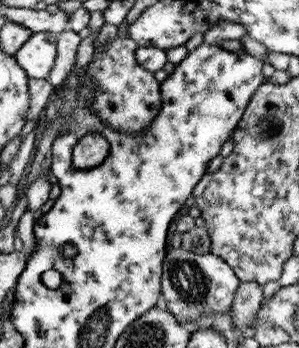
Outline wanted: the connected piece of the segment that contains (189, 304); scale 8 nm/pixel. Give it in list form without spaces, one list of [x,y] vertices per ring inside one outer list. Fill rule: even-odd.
[[[168,247],[162,261],[161,293],[165,297],[167,311],[185,325],[187,321],[194,323],[214,311],[230,311],[240,283],[233,268],[211,252],[203,255],[182,247]]]

